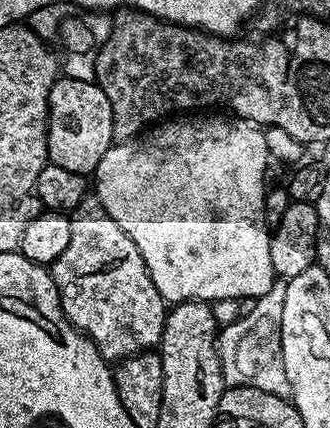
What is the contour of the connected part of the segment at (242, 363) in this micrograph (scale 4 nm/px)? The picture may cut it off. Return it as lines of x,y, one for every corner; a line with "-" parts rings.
275,278
271,289
256,297
256,303
250,314
237,316
234,322
219,330
218,356
221,361
221,375
226,387
253,385
256,389
290,398
291,382
284,370
282,329
284,300
287,283

